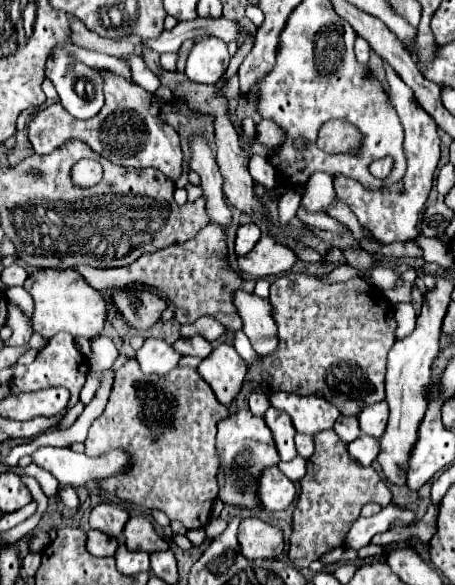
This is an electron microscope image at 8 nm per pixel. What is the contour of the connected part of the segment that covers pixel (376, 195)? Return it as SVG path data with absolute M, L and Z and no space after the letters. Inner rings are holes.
M385 65L385 71L387 71L387 81L389 81L387 97L393 109L397 111L401 125L405 129L405 143L403 143L403 151L407 157L405 177L399 183L391 185L391 189L377 189L377 191L369 191L361 183L349 177L341 177L341 175L333 177L333 183L335 183L337 197L349 205L349 209L357 215L361 227L371 231L375 239L379 239L381 243L393 243L393 241L405 243L421 235L417 229L417 223L425 207L425 201L429 197L429 191L433 187L433 173L439 163L439 135L437 135L435 121L421 107L417 107L413 91L405 87L403 81L399 81L397 73L393 73L389 65Z

